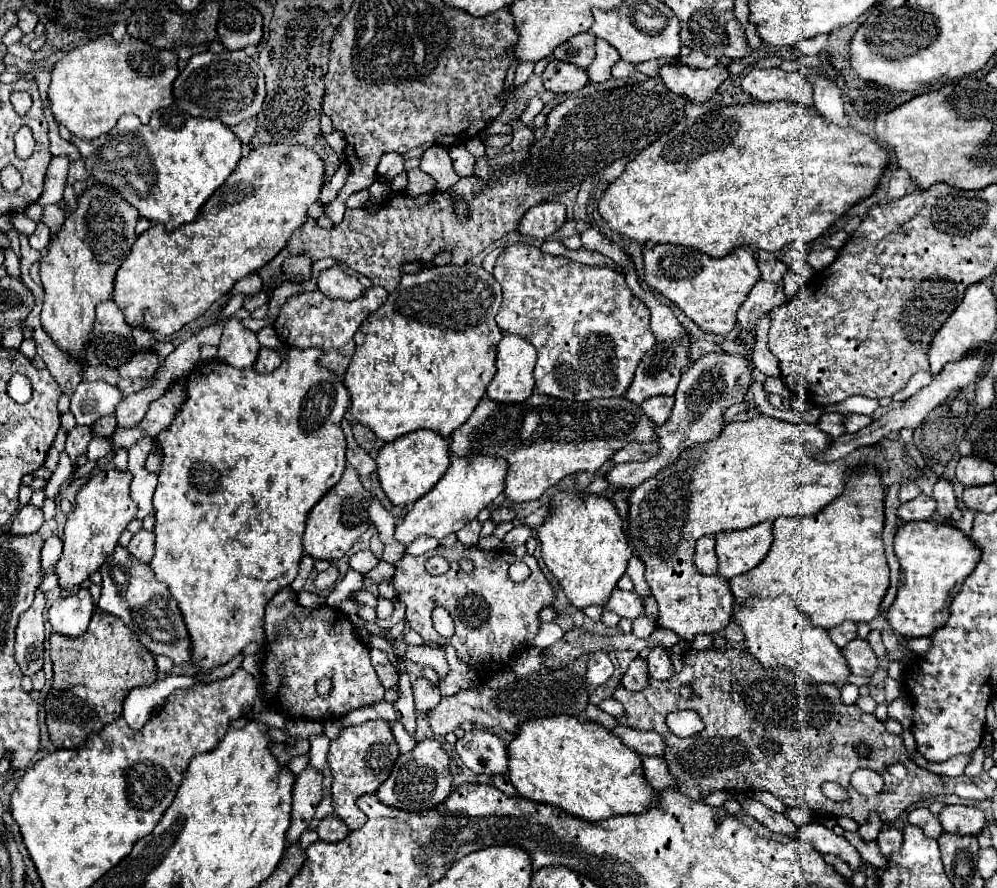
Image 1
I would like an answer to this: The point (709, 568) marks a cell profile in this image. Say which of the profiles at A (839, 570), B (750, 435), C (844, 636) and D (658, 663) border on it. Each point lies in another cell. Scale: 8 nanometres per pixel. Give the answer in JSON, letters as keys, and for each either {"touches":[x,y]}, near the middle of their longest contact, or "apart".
{"A":"apart","B":{"touches":[693,557]},"C":"apart","D":"apart"}

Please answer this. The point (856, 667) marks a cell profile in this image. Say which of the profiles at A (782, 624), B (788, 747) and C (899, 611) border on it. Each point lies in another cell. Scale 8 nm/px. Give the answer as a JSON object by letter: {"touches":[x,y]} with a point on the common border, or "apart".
{"A":{"touches":[845,662]},"B":"apart","C":"apart"}

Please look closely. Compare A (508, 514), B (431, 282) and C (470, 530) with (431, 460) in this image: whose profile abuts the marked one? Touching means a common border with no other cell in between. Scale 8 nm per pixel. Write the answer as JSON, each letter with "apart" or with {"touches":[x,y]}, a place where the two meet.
{"A":"apart","B":{"touches":[417,430]},"C":"apart"}

